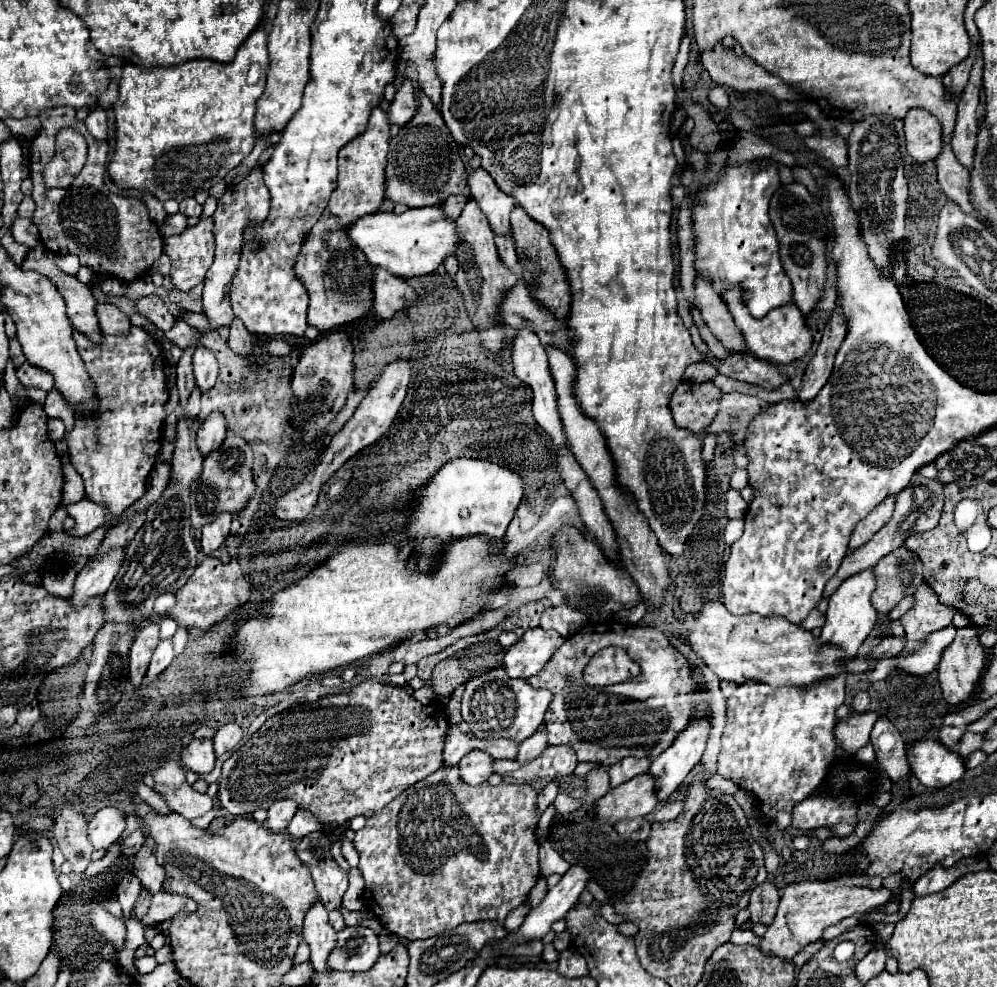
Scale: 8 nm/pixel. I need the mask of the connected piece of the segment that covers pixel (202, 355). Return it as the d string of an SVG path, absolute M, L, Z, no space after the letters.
M198 346L198 352L194 352L194 378L200 392L208 392L218 376L218 362L210 350L204 346Z

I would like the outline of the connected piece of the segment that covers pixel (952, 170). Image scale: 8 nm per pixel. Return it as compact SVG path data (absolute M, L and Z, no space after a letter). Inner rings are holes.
M948 142L944 144L944 150L934 160L934 164L938 168L938 182L940 182L942 190L944 190L944 194L950 200L954 200L962 208L962 212L980 218L978 212L974 210L974 206L970 204L970 194L968 194L970 172L968 172L966 166L962 166L956 160L956 156L954 156L954 152L952 152L952 148L950 148Z

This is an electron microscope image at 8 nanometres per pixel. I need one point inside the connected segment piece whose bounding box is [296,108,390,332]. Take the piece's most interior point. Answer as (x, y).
(339, 279)

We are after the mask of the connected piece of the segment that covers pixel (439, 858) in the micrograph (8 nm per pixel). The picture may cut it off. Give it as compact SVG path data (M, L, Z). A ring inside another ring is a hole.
M438 770L436 776L410 786L386 808L374 812L366 826L356 832L354 848L360 854L358 868L366 882L364 906L374 912L388 932L408 940L426 940L464 922L494 920L504 924L506 914L526 900L540 876L534 834L538 824L538 816L534 816L536 796L538 792L530 784L462 784L458 770L454 778L448 776L446 780L444 772Z

